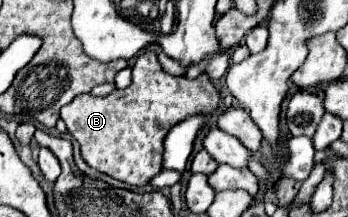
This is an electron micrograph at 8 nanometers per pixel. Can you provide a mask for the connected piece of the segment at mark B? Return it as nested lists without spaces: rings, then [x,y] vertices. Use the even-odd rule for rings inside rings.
[[[146,50],[138,56],[132,70],[132,84],[126,90],[102,98],[80,94],[62,108],[60,118],[78,140],[82,158],[88,166],[130,186],[144,186],[162,170],[162,142],[168,130],[192,114],[212,114],[218,102],[218,90],[208,76],[200,74],[194,80],[168,76],[160,68],[156,54]]]

